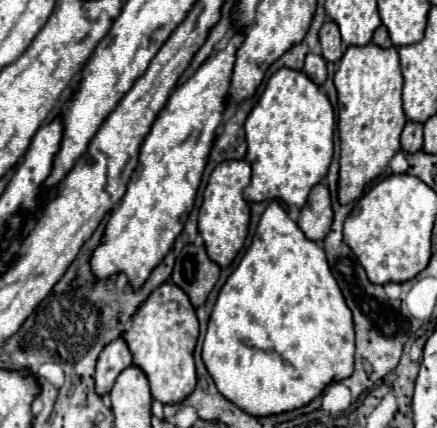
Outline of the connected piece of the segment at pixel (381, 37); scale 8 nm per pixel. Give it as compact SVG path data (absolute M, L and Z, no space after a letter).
M380 26L380 28L374 32L374 38L372 38L372 42L374 42L376 46L380 46L380 48L390 48L390 46L392 46L392 40L390 40L390 36L388 36L388 30L386 30L384 26Z

